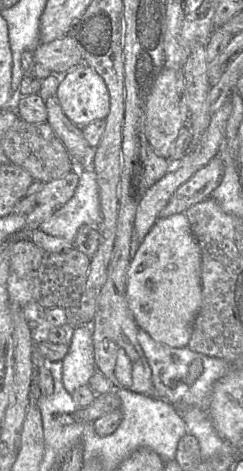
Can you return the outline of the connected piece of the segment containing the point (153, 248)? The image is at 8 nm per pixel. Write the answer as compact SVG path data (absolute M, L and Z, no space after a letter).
M184 213L158 218L127 267L126 299L138 329L173 348L187 346L202 302L201 252Z

